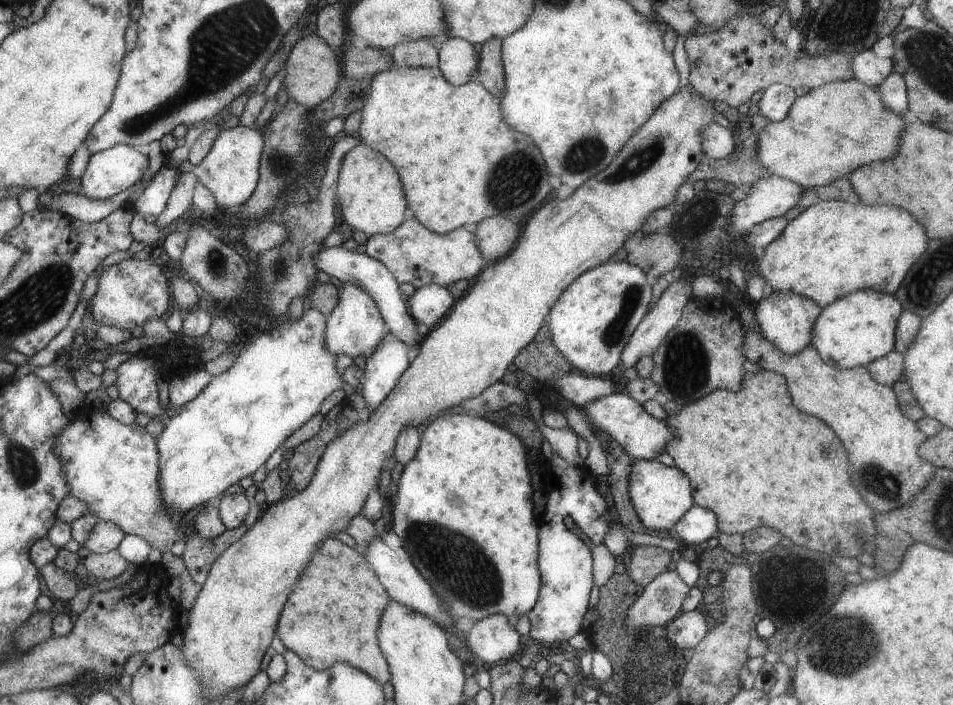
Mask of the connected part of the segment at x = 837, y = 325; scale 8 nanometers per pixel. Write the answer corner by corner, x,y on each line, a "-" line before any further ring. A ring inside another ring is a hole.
872,289
852,291
822,309
811,339
822,360
836,367
866,367
895,349
895,334
904,305
892,293

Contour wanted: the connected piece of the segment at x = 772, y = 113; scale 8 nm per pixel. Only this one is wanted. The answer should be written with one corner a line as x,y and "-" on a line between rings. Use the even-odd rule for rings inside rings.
772,83
765,88
759,101
759,113
773,123
780,122
786,118
796,99
797,96
792,87
782,83

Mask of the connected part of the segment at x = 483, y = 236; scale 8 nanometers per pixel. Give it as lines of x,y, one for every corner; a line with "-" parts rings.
490,218
473,227
479,240
479,249
492,263
504,258
518,244
518,224
510,218

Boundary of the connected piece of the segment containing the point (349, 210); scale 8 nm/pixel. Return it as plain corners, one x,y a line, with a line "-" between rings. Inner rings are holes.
358,143
341,160
337,194
344,220
354,230
370,235
396,231
409,214
408,200
398,168
390,164
376,149

